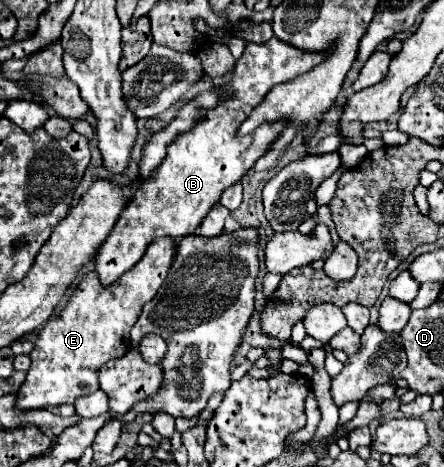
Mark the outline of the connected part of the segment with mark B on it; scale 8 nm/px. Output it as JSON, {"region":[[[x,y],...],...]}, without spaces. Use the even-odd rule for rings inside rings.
{"region":[[[276,38],[266,44],[246,44],[242,58],[236,60],[234,76],[226,84],[226,88],[234,90],[232,100],[226,100],[220,108],[208,112],[208,120],[204,120],[196,132],[178,136],[168,146],[168,154],[156,174],[142,184],[132,202],[122,210],[106,242],[100,246],[96,254],[96,274],[102,286],[110,286],[130,270],[156,238],[180,240],[182,236],[196,232],[212,204],[220,200],[222,190],[236,184],[254,166],[254,162],[270,150],[272,142],[284,130],[284,124],[262,124],[252,136],[240,138],[236,136],[238,126],[250,116],[254,106],[262,102],[272,86],[308,72],[320,64],[322,58],[322,54],[300,52]]]}

